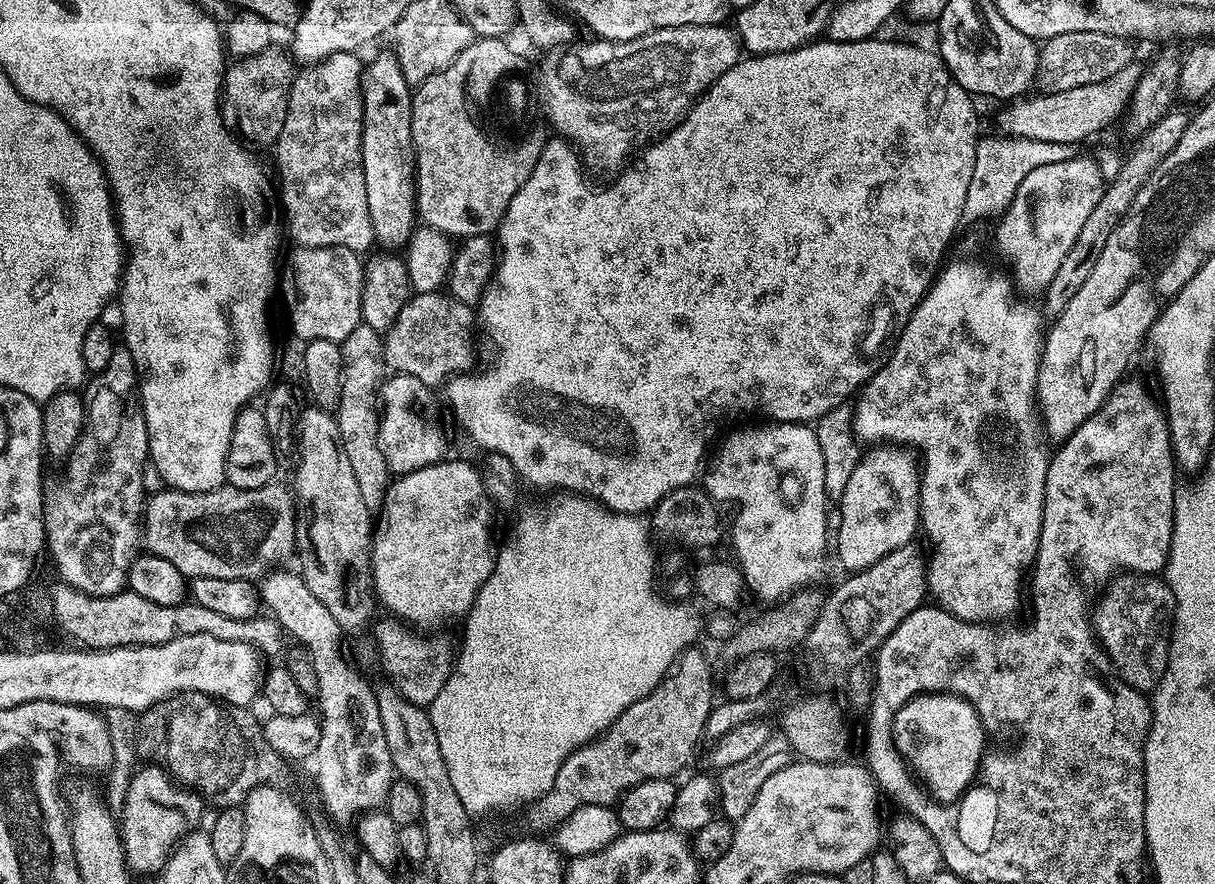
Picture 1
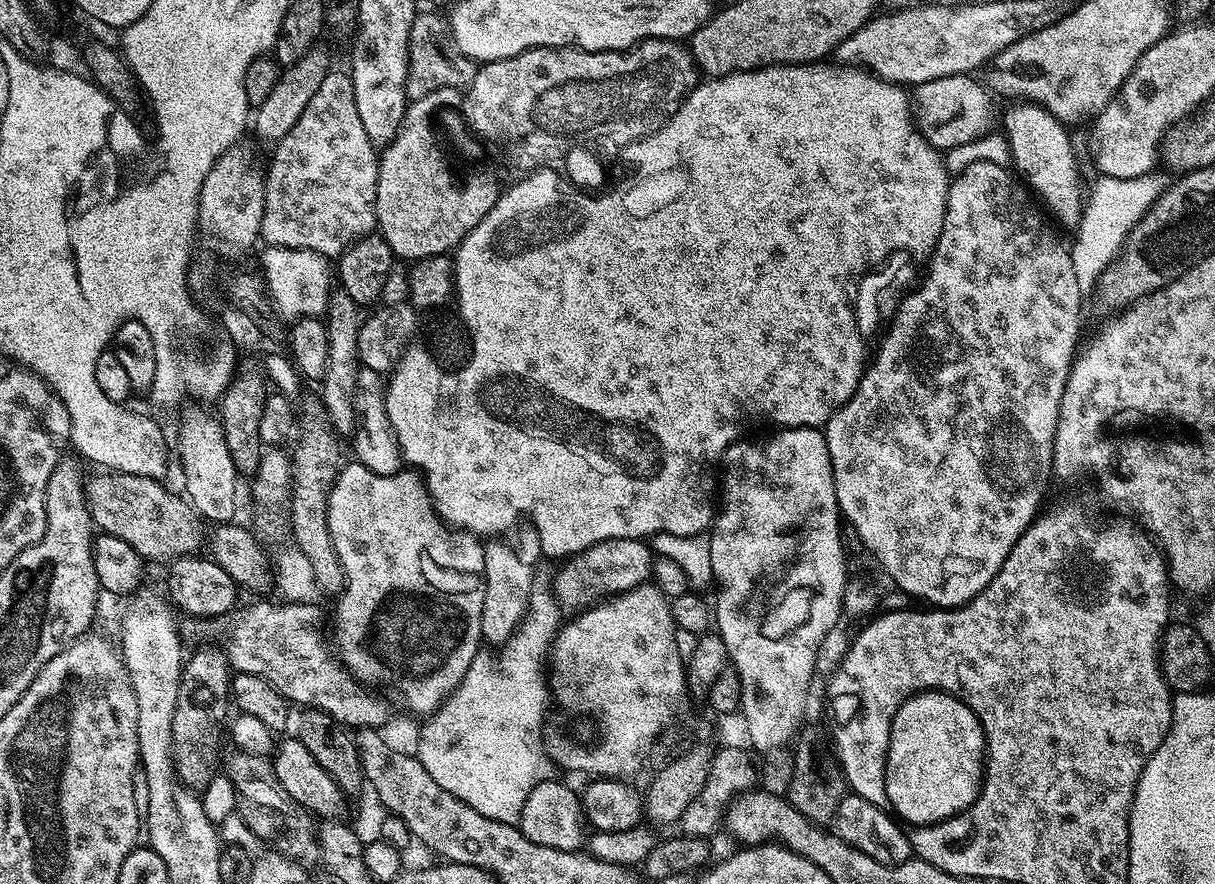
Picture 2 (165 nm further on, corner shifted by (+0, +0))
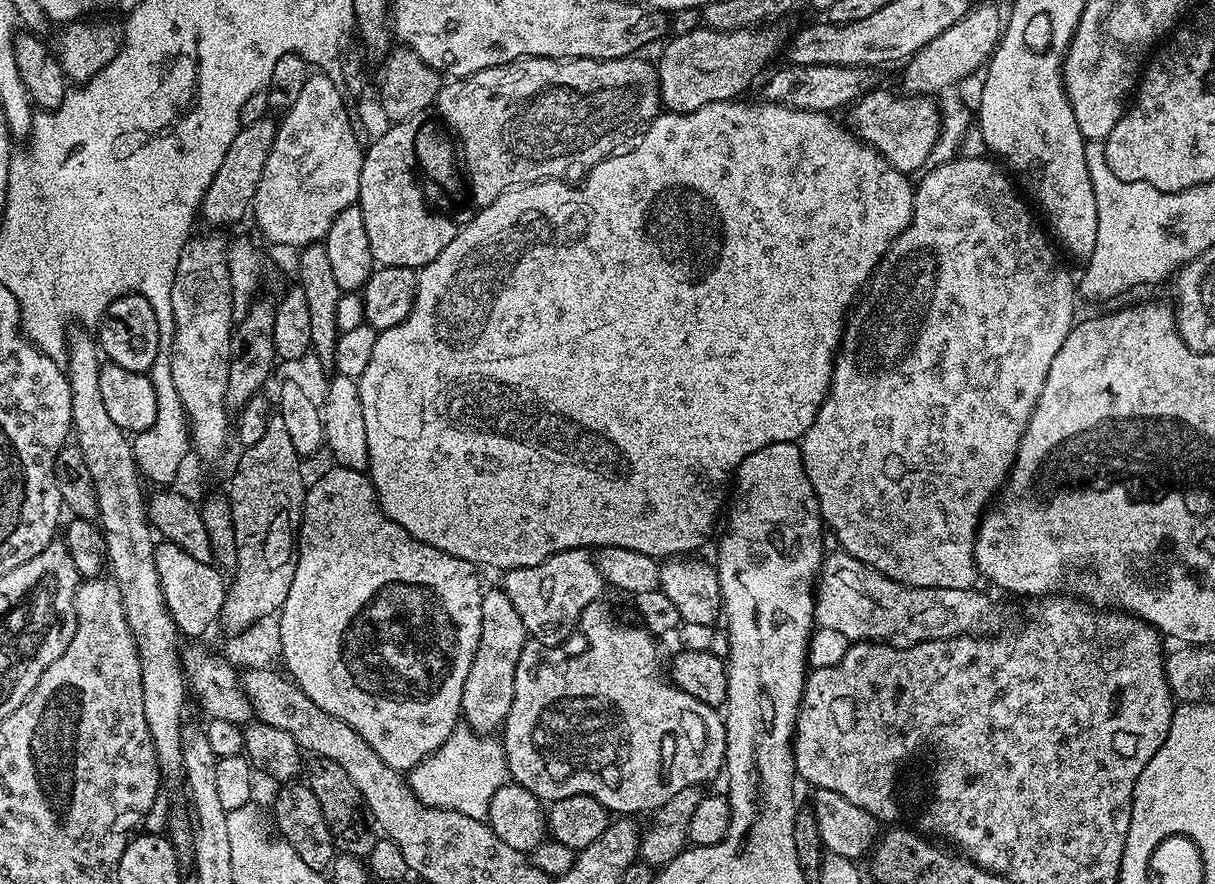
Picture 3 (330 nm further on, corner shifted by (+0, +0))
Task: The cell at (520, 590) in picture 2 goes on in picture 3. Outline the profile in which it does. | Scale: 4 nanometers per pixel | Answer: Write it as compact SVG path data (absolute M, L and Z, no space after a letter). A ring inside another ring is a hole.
M503 587L487 589L482 598L482 634L478 638L478 650L474 650L470 674L466 674L466 682L462 686L460 703L463 723L473 732L492 734L503 725L510 710L510 702L514 702L514 670L518 664L518 654L522 654L522 646L528 639L529 634L522 626L522 618L518 618L518 610L514 610L514 602L506 598Z

